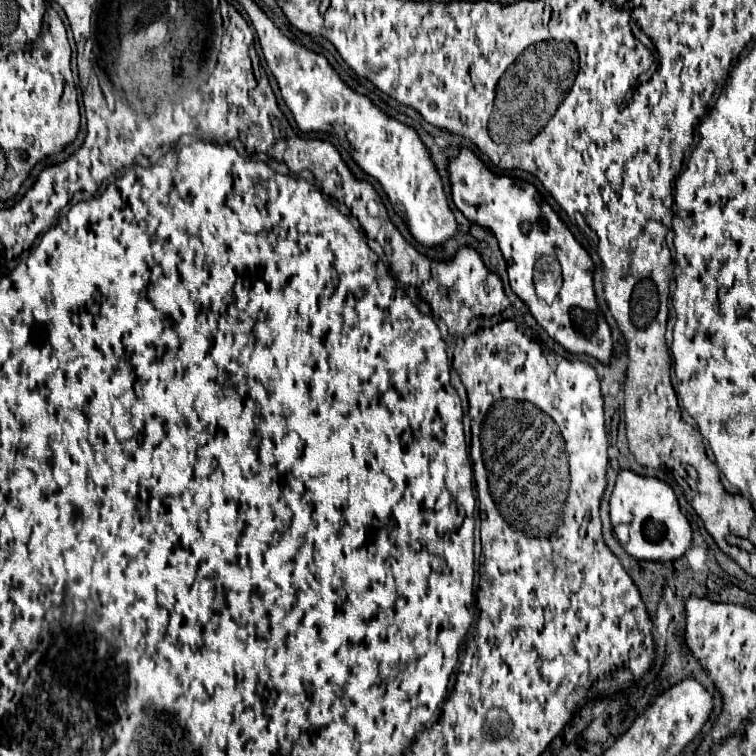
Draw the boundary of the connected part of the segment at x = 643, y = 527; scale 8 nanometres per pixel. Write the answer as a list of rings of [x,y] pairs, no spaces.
[[[620,470],[610,494],[610,522],[630,524],[630,540],[624,550],[638,560],[674,560],[686,552],[692,542],[692,530],[682,516],[674,490],[652,476],[640,476],[630,470]]]

